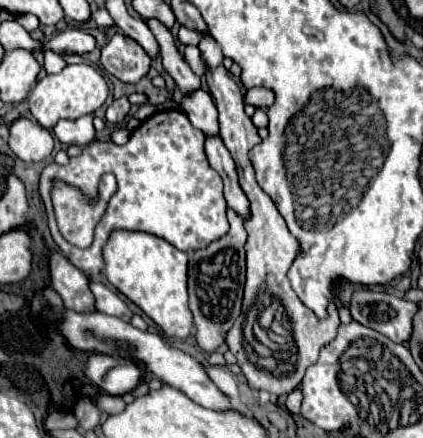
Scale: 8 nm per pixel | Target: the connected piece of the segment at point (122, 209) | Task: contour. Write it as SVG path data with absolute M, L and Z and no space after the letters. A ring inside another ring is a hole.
M178 109L158 111L148 117L130 133L130 139L124 145L116 145L112 141L94 141L84 147L78 157L70 157L68 165L46 165L40 175L40 195L46 207L52 239L64 257L86 277L96 277L102 273L102 247L106 245L112 231L148 231L150 235L166 239L180 251L204 249L204 245L210 245L228 231L222 181L206 159L204 133L192 127L188 117ZM104 173L116 175L118 191L110 197L110 205L96 225L94 243L88 249L74 247L60 235L52 217L50 183L52 179L64 179L84 189L84 193L94 195L100 175Z

